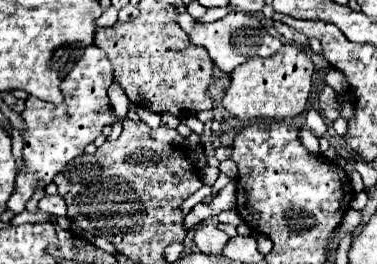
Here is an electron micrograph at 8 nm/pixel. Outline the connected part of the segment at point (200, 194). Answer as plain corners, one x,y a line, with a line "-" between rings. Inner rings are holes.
203,185
197,192
194,192
185,202
183,202
183,214
185,216
190,212
191,208
198,204
199,202
204,202
204,200
212,195
212,187
209,185

